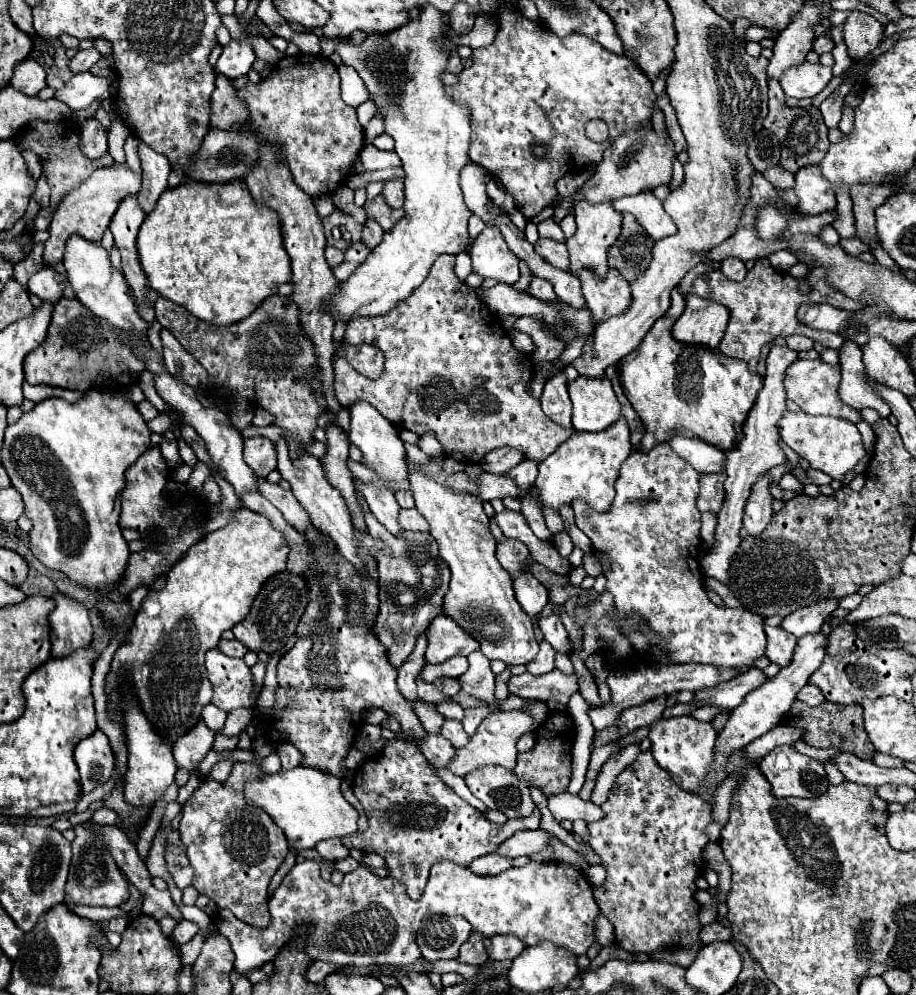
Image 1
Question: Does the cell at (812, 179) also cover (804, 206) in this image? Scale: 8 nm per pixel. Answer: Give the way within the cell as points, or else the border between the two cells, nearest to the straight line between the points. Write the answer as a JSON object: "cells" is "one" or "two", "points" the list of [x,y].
{"cells":"one","points":[[808,193]]}

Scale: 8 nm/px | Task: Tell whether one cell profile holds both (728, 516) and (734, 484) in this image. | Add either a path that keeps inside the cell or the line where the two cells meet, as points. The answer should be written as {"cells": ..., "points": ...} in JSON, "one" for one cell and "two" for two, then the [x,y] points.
{"cells":"one","points":[[733,501]]}

